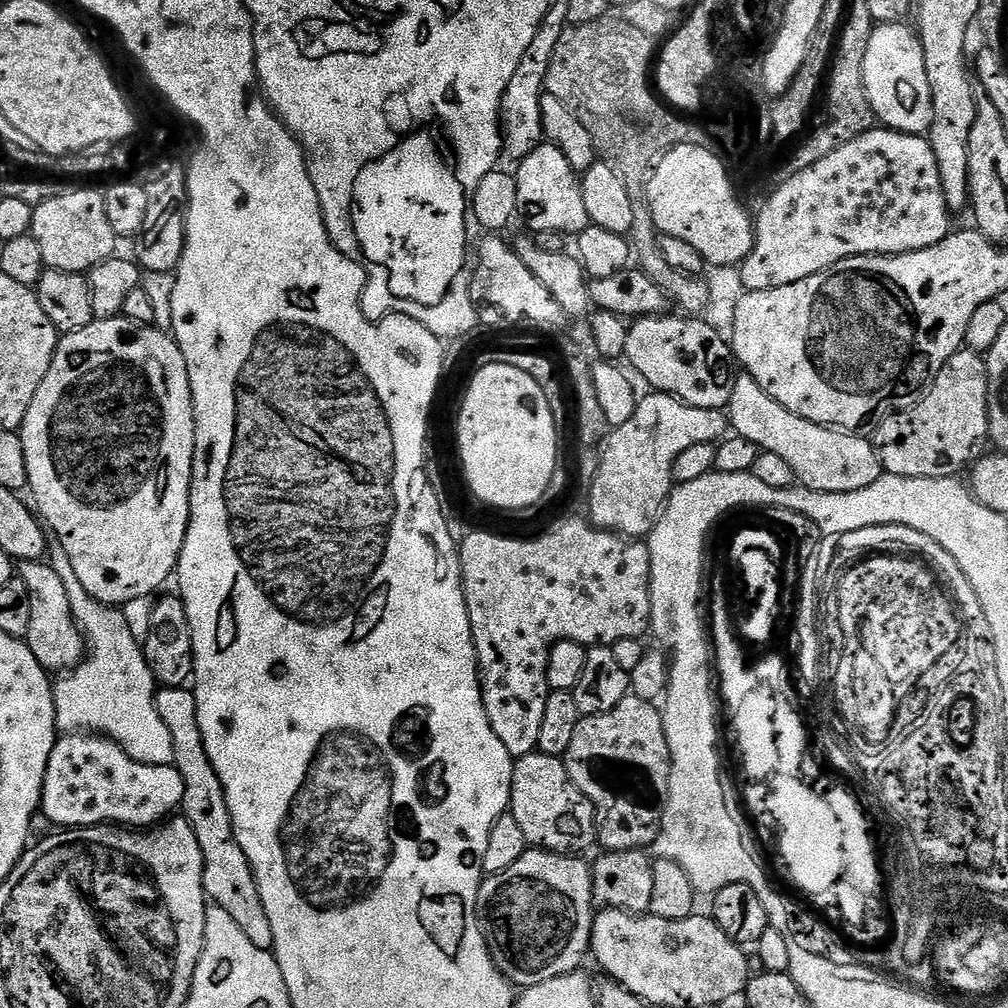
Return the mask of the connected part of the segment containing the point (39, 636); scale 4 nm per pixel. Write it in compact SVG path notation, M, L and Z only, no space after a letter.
M25 560L19 565L18 578L26 582L30 594L30 630L26 637L28 649L50 674L67 674L86 656L84 637L70 610L70 600L62 578L54 574L51 564L44 560Z

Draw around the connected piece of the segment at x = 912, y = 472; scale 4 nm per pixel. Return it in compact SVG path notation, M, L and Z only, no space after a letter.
M961 350L938 370L913 408L896 412L871 437L881 469L902 478L952 478L985 455L988 434L988 365L979 352Z

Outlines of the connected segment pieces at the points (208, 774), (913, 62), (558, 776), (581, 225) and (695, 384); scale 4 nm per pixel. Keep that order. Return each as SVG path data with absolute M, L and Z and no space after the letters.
M161 687L156 693L156 709L158 714L162 714L162 722L166 722L166 727L174 738L174 767L178 774L182 774L184 783L182 815L190 822L198 838L198 846L202 846L205 897L215 907L226 910L226 914L230 914L230 918L238 922L242 934L246 934L246 938L250 938L254 946L271 949L270 918L266 918L266 910L256 889L250 862L232 834L232 819L224 787L202 742L196 693L187 687Z
M876 24L873 27L864 59L864 89L873 117L883 127L911 136L924 136L932 128L930 82L920 37L906 24Z
M531 752L529 756L519 757L512 766L512 802L510 815L518 822L522 834L526 834L529 845L533 849L556 852L560 856L584 854L596 840L596 811L592 803L574 786L570 774L566 770L563 759L559 756L548 756L545 752Z
M545 142L538 145L527 158L519 161L517 168L520 169L515 169L514 175L518 186L518 216L521 221L524 219L525 226L530 230L529 233L554 230L564 233L565 237L572 238L590 226L586 214L586 202L582 202L581 177L570 166L570 162L566 162L566 154L562 154L562 150Z
M672 315L641 316L631 321L624 351L632 363L631 371L640 375L649 389L677 396L690 406L727 409L738 375L731 343L723 341L703 318Z

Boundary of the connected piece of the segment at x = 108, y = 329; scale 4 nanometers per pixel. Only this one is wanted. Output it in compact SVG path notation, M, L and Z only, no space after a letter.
M123 314L105 320L95 319L82 330L61 335L54 358L50 362L50 370L46 370L46 378L42 378L42 386L38 386L34 402L30 402L30 410L26 410L26 418L20 424L18 435L22 450L26 454L27 491L32 492L31 503L41 521L50 529L51 535L60 539L57 540L59 547L64 548L66 554L70 554L70 563L74 565L74 571L82 586L86 586L86 590L94 594L98 602L113 606L123 606L131 599L159 593L159 588L168 579L173 579L176 565L180 563L180 552L184 548L184 539L188 533L188 519L192 517L190 490L196 445L196 415L192 409L186 358L176 345L175 339L156 324L134 322Z

